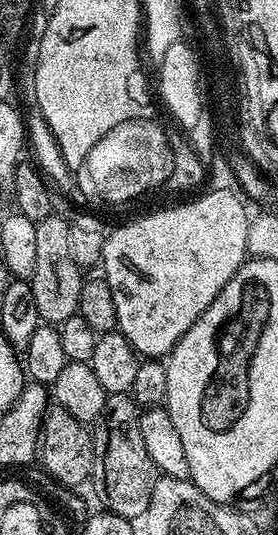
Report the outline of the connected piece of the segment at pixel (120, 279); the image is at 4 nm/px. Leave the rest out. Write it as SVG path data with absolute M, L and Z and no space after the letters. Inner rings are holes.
M209 190L206 196L201 196L198 200L193 200L190 204L177 204L174 208L161 208L158 212L149 212L146 216L141 216L138 220L133 220L130 224L121 224L117 229L110 231L105 237L105 245L103 246L103 254L101 255L100 267L105 268L103 278L111 286L111 294L115 298L115 314L117 315L117 328L126 336L127 342L131 345L137 355L141 358L146 356L168 357L169 353L179 342L179 338L183 338L183 334L187 334L187 330L194 322L201 317L203 310L207 310L207 306L211 306L211 302L223 290L223 286L227 286L227 282L241 268L247 259L246 248L248 218L245 213L246 205L241 204L241 200L236 191L218 192Z

